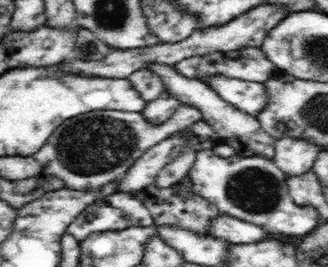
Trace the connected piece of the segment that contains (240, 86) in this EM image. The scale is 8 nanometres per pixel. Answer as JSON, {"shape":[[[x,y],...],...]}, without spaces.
{"shape":[[[211,74],[203,80],[225,102],[250,115],[256,115],[266,104],[265,85],[228,75]]]}

